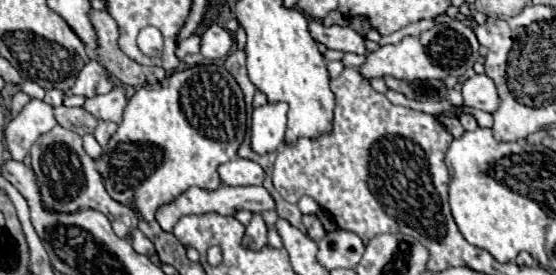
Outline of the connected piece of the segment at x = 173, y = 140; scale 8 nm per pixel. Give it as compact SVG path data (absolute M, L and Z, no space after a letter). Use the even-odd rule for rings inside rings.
M199 64L171 74L161 83L137 88L137 92L127 102L117 132L111 136L103 156L97 160L97 170L105 178L105 188L113 200L133 200L143 218L153 220L157 206L175 200L191 186L209 190L219 188L221 180L217 176L217 166L237 156L237 148L245 138L245 130L245 102L235 78L223 66Z

